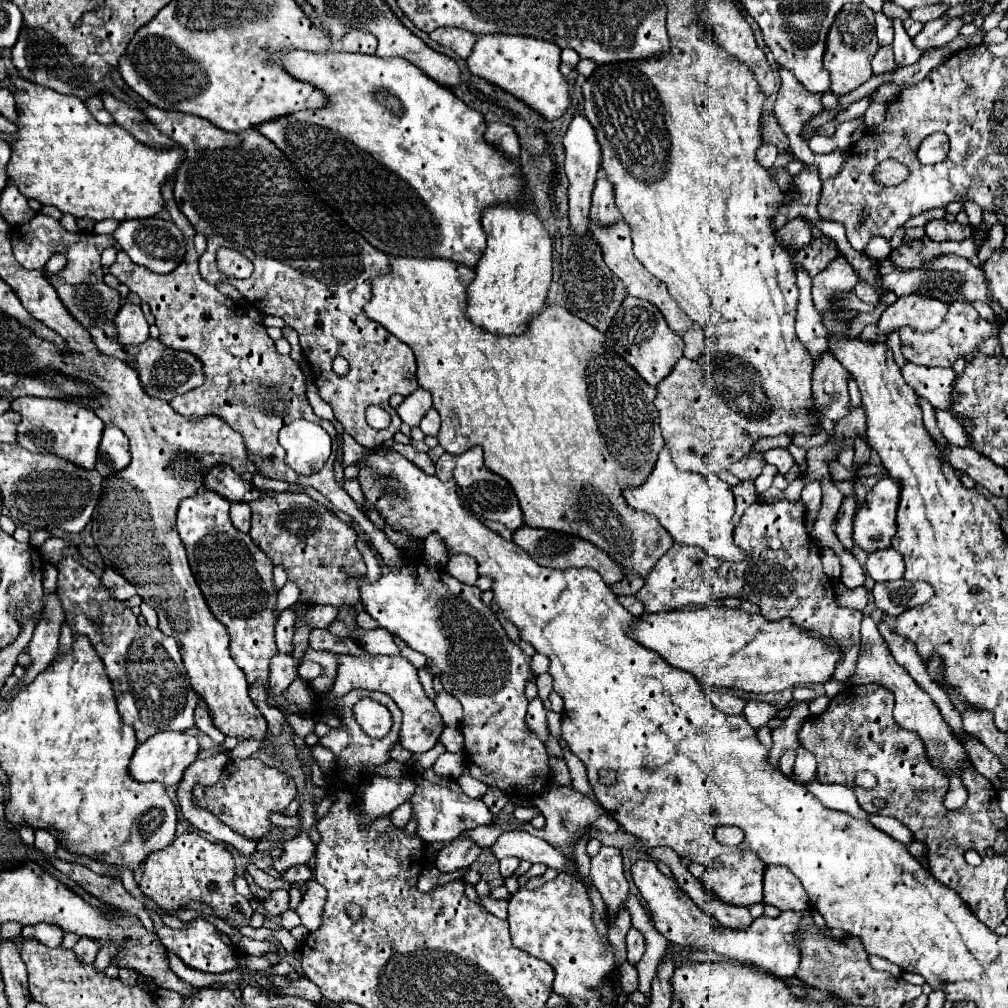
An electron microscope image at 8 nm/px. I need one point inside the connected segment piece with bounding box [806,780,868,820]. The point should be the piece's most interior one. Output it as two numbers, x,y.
835,796

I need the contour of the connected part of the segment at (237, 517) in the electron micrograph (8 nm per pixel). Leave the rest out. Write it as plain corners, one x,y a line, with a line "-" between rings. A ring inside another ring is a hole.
232,504
230,506
230,520
236,530
248,534
250,532
250,506
248,504

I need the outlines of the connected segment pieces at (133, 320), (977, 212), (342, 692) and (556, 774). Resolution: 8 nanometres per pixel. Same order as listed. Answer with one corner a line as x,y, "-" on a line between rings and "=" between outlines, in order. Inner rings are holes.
126,302
118,316
116,316
116,328
118,328
118,342
122,346
128,344
142,344
148,338
148,322
144,318
144,312
138,304
=
966,200
966,202
964,202
964,210
966,210
968,220
970,220
972,226
978,226
978,224
982,222
982,208
980,208
976,202
=
334,654
334,656
338,660
336,682
330,690
330,696
316,698
314,714
318,714
318,716
326,714
326,716
340,718
342,714
334,706
334,700
340,700
342,696
346,696
346,692
358,690
358,688
378,690
378,692
388,694
404,710
404,724
400,730
402,748
406,748
414,754
414,752
426,752
438,742
438,738
444,730
444,724
442,724
442,718
438,716
434,702
424,694
422,684
418,680
418,672
412,666
412,662
408,662
404,656
352,656
352,654
=
550,758
550,768
552,768
552,784
572,786
572,776
570,776
570,770
568,770
564,760

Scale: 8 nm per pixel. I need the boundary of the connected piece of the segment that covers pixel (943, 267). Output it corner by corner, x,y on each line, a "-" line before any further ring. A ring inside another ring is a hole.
942,256
942,260
934,260
934,264
926,264
926,268
922,268
922,270
894,268
892,264
886,264
886,260
884,260
884,262
878,264
878,270
882,274
882,284
886,288
892,288
896,292
896,296
920,290
922,294
940,298
948,304
956,302
956,300
960,300
960,302
982,300
982,302
990,304
990,300
986,296
986,284
988,282
986,282
984,270
972,266
966,258
960,258
960,256

